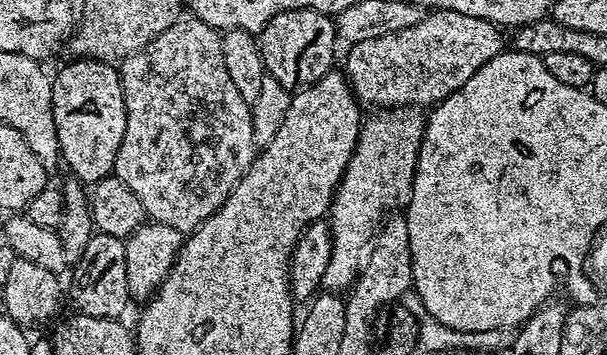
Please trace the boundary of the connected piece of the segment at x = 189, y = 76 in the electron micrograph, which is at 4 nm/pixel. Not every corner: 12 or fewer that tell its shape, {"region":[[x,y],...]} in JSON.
{"region":[[218,28],[122,61],[114,176],[190,234],[257,155]]}

